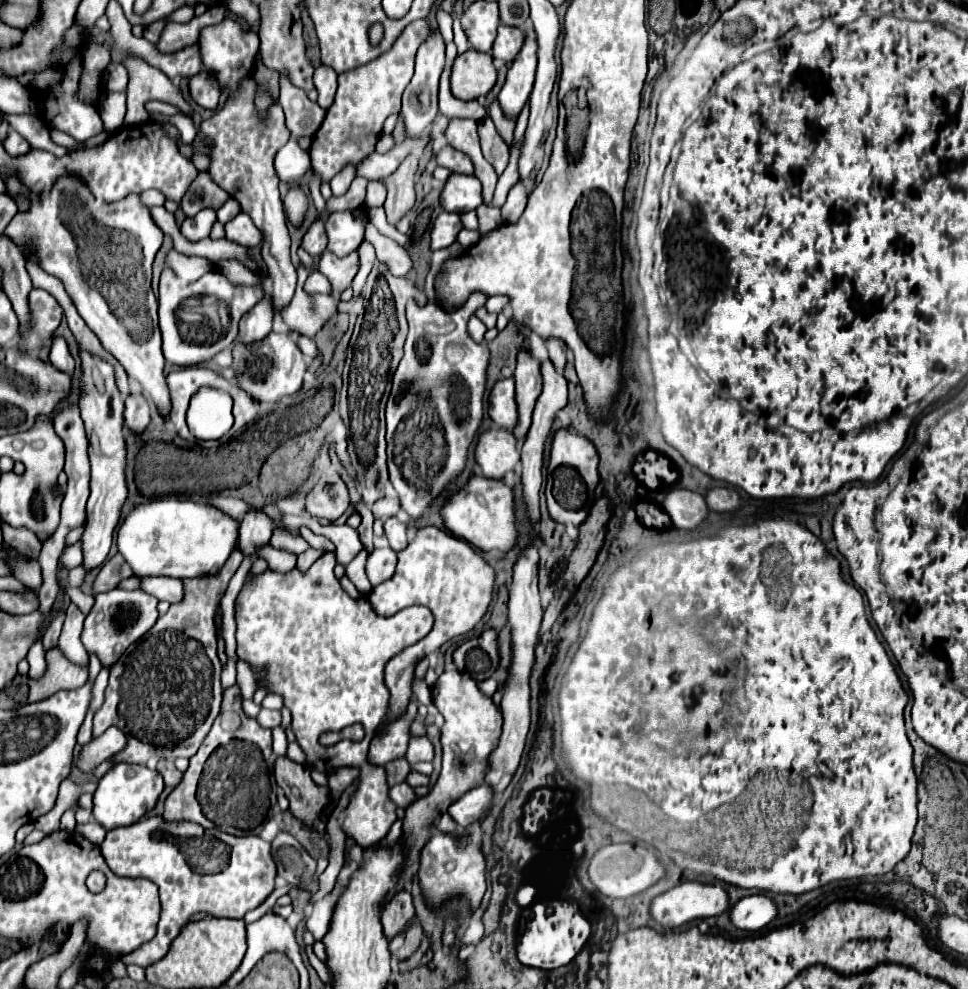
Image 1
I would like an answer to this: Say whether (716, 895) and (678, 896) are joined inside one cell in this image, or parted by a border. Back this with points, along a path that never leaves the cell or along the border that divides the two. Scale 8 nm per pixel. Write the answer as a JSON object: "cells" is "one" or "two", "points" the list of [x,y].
{"cells":"one","points":[[697,891]]}

